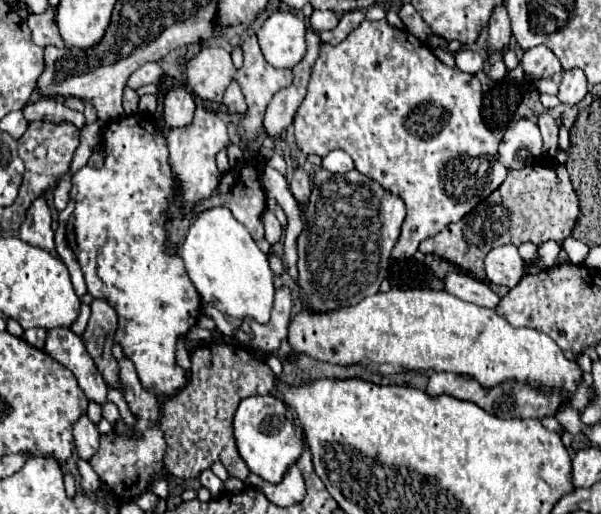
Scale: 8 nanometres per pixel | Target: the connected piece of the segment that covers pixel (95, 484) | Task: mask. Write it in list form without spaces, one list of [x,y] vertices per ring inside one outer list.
[[[78,460],[78,470],[80,470],[80,484],[84,488],[84,492],[96,492],[100,488],[100,480],[98,480],[98,474],[92,470],[92,466],[84,460]]]

